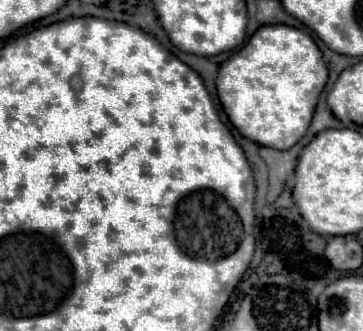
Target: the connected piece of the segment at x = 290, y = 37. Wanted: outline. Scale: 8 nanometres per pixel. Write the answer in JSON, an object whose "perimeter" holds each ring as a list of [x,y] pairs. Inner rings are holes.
{"perimeter":[[[263,25],[255,31],[243,49],[239,49],[221,65],[217,75],[217,95],[229,121],[243,137],[265,147],[291,149],[307,131],[325,83],[327,65],[311,35],[289,25]]]}

